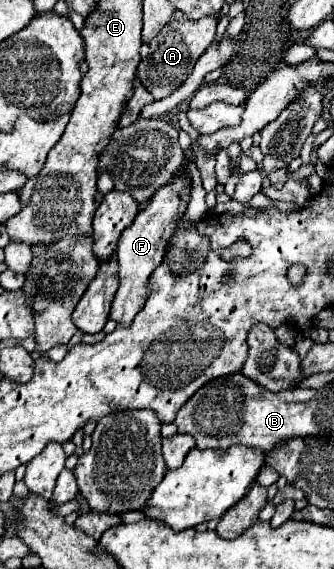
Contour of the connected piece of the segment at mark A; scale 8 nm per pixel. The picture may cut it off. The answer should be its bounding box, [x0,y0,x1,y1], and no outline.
[138,16,218,100]

